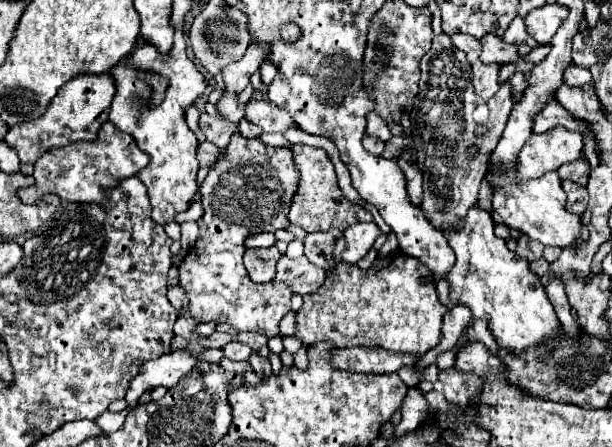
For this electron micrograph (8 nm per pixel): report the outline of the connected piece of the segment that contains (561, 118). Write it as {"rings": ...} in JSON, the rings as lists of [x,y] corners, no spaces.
{"rings":[[[552,99],[536,117],[534,121],[534,133],[546,133],[550,127],[558,127],[562,125],[568,131],[578,131],[582,135],[592,133],[590,123],[572,117],[568,111],[564,111],[564,107],[560,103],[556,103],[556,99]]]}

